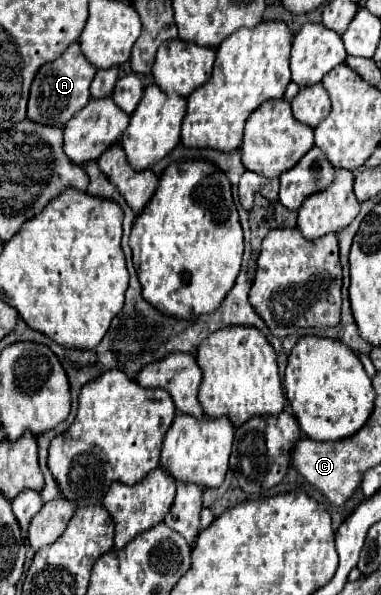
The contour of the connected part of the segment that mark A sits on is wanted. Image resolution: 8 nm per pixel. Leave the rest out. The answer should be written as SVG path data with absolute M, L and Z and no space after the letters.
M78 41L72 43L66 49L66 53L62 53L62 57L38 69L32 81L30 97L28 97L28 119L40 125L54 125L54 127L66 125L70 117L74 117L74 113L78 113L90 101L88 89L90 89L94 75L96 75L96 69L82 53L80 43Z

